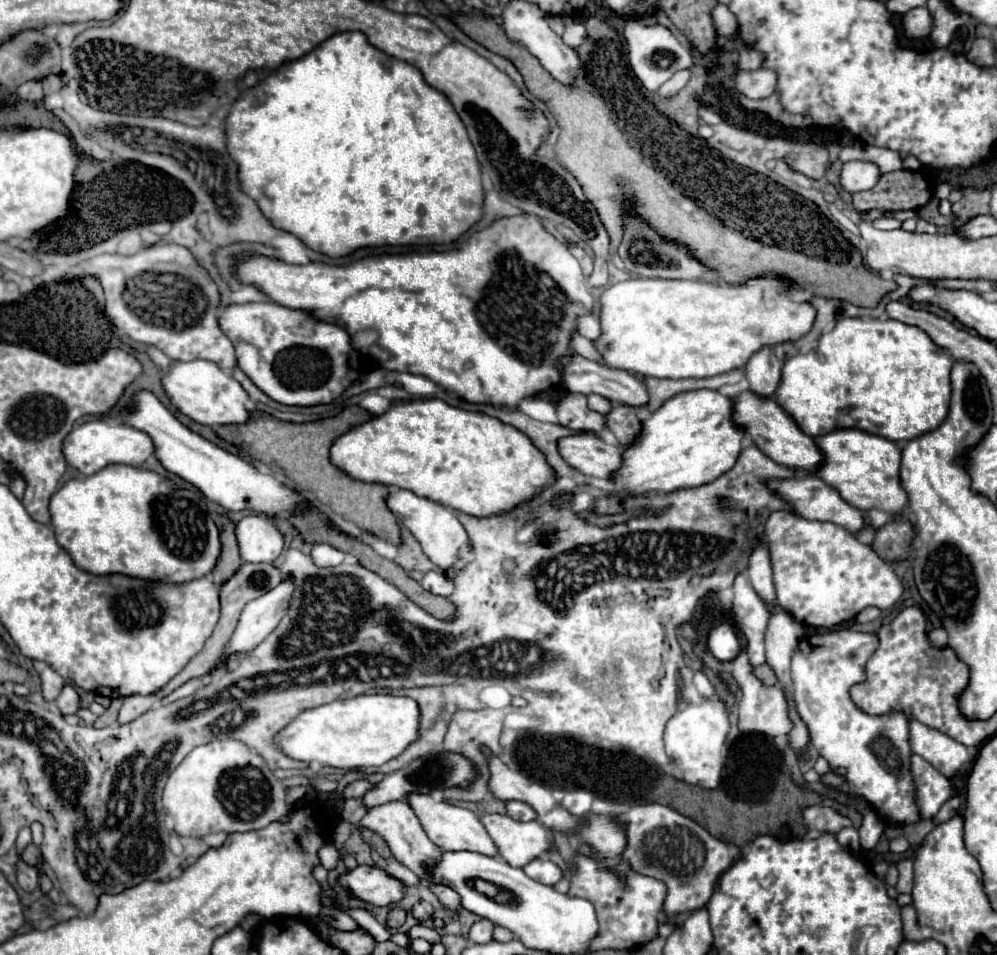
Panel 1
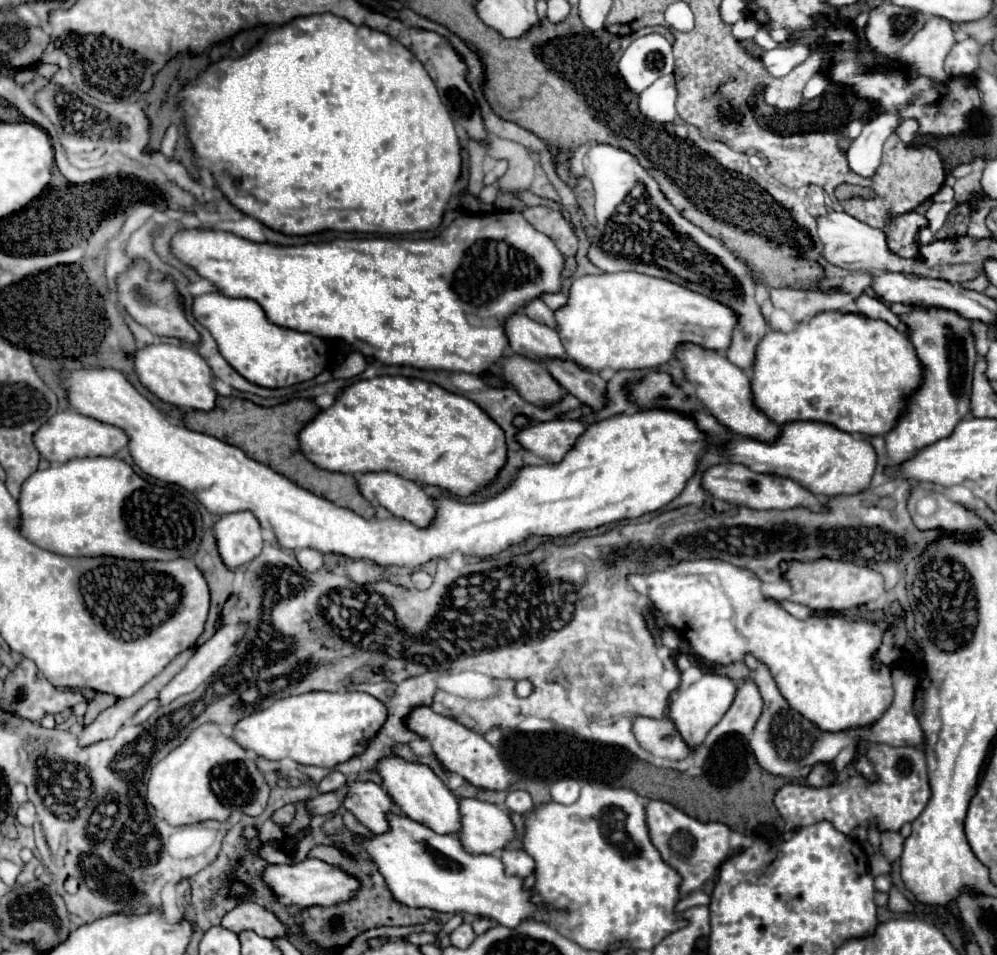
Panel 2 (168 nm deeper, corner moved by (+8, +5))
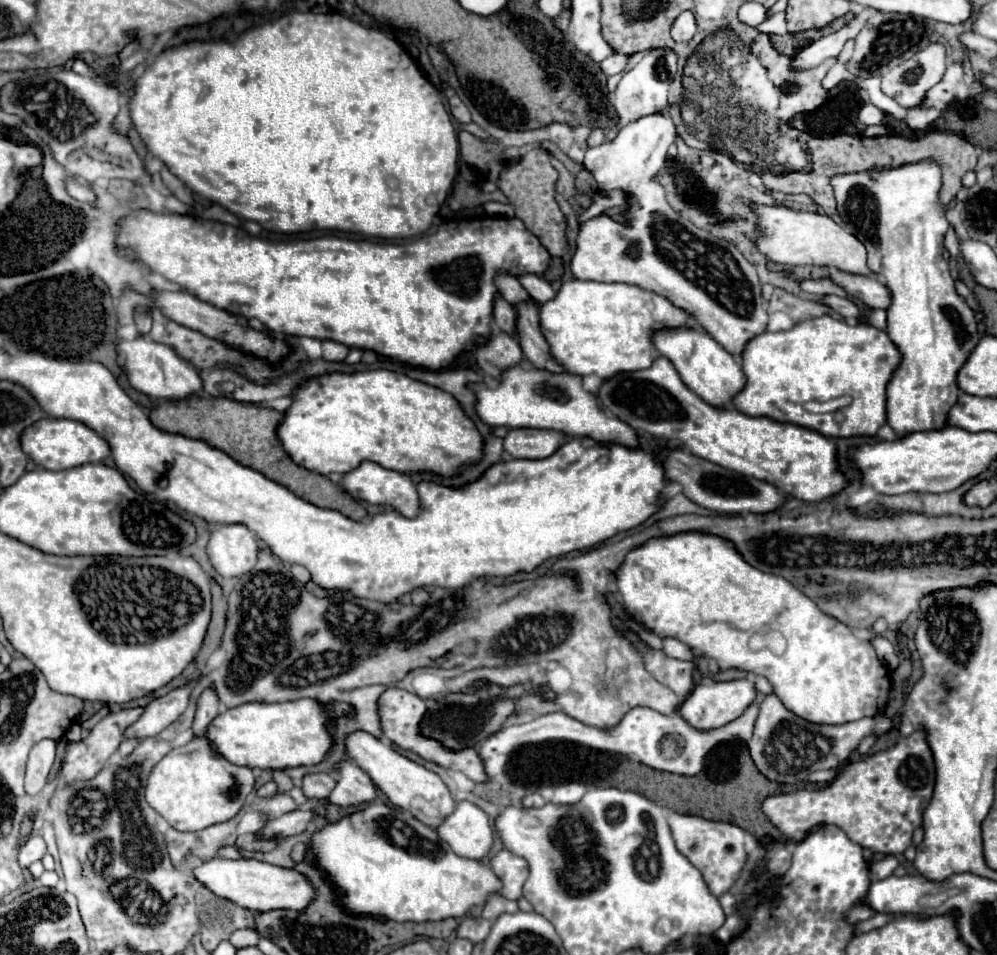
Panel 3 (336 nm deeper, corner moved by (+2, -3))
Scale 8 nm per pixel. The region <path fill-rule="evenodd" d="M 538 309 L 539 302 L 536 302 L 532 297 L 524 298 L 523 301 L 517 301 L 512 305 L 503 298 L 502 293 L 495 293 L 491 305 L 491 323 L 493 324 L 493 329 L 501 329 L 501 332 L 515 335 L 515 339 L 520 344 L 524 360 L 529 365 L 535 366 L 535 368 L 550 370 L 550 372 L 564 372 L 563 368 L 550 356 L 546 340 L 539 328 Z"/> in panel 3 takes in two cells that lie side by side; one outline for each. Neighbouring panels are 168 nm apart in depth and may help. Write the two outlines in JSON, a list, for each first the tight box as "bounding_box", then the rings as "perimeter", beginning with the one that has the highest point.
[{"bounding_box":[491,293,515,335],"perimeter":[[[502,293],[494,295],[491,305],[491,323],[493,329],[501,329],[501,332],[515,335],[515,308],[503,298]]]},{"bounding_box":[514,297,564,372],"perimeter":[[[527,297],[514,303],[515,308],[515,339],[520,344],[524,360],[535,368],[564,372],[556,360],[550,356],[544,335],[539,328],[539,302]]]}]

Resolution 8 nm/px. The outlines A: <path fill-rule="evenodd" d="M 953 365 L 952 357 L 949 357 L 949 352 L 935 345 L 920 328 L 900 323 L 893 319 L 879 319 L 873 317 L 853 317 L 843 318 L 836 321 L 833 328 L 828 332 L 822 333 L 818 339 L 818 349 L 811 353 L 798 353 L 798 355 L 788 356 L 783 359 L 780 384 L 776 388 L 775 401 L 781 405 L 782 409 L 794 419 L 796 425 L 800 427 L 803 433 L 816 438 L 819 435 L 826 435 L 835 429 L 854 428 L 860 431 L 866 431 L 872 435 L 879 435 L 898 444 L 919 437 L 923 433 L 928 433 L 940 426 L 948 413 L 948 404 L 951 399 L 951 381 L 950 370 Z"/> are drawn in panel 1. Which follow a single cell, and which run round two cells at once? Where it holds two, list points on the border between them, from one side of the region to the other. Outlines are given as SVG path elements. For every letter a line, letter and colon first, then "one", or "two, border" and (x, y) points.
A: one

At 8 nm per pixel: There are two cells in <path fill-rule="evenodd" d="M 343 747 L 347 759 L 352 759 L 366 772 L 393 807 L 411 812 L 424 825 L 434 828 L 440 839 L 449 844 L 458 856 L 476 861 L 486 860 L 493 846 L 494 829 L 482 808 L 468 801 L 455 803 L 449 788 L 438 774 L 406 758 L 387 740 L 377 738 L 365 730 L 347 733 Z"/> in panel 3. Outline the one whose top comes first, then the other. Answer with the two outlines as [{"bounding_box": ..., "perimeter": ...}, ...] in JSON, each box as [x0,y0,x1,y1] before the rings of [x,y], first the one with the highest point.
[{"bounding_box":[343,730,456,828],"perimeter":[[[365,730],[347,733],[343,740],[347,759],[352,759],[372,780],[378,790],[388,798],[393,807],[411,812],[417,820],[428,827],[435,828],[443,817],[449,816],[456,807],[449,788],[435,772],[413,762],[387,740],[377,738]]]},{"bounding_box":[435,802,494,860],"perimeter":[[[472,802],[456,803],[454,812],[435,827],[440,839],[462,858],[486,860],[493,846],[494,829],[486,812]]]}]

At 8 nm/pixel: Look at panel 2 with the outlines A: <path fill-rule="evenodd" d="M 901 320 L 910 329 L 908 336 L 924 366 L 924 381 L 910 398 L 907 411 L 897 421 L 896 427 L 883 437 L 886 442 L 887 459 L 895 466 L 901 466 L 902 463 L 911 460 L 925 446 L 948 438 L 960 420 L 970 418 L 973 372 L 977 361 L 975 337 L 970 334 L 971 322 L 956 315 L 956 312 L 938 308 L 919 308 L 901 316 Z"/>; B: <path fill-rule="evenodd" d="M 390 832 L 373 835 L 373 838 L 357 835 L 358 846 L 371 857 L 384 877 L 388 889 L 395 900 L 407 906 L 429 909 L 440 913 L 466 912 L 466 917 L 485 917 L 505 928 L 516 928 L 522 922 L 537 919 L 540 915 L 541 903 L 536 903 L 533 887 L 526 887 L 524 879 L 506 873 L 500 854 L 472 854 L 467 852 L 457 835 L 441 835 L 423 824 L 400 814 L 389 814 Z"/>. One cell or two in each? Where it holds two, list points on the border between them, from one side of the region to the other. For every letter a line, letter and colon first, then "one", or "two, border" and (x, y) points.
A: one
B: one

